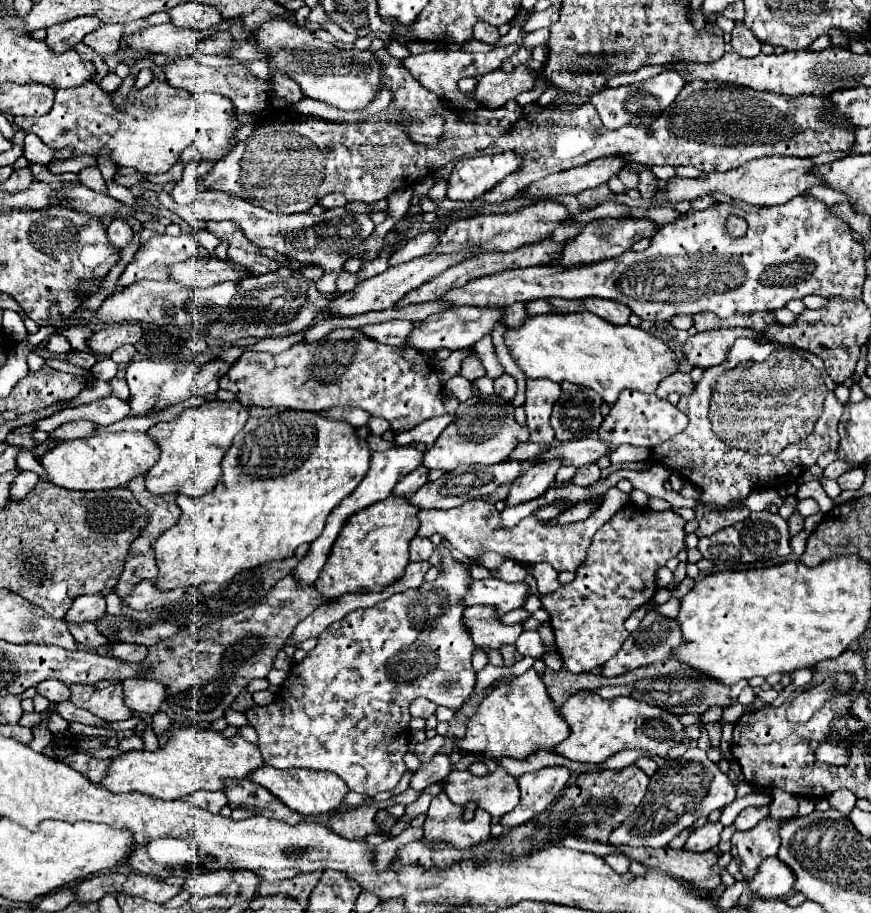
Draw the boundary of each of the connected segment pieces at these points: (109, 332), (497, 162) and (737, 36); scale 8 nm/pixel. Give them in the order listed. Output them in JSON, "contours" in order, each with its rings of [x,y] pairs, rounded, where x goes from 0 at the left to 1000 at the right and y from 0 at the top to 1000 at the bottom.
{"contours":[[[[145,354],[145,356],[124,356],[115,363],[110,363],[103,371],[101,371],[101,382],[113,387],[113,389],[129,389],[135,380],[140,378],[156,378],[156,373],[161,373],[163,369],[163,360],[154,354]]],[[[588,165],[526,174],[514,194],[514,218],[540,220],[563,209],[579,192],[597,183],[597,172]]],[[[847,27],[840,34],[838,49],[847,60],[854,60],[854,62],[868,62],[873,58],[873,45],[863,38],[863,34],[859,34],[859,30]]]]}

